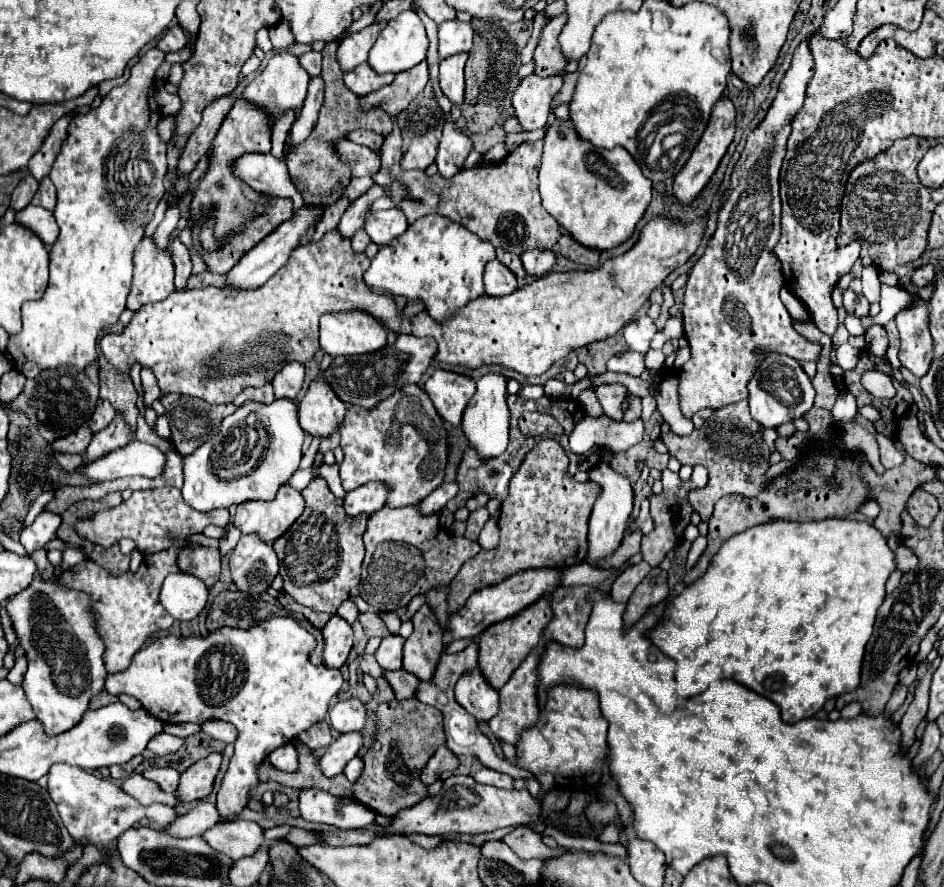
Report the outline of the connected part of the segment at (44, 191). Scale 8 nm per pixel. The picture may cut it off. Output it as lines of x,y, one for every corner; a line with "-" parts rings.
45,177
41,183
39,183
39,189
31,201
33,205
39,205
39,207
45,207
49,211
55,209
55,203
57,203
57,195
55,195
55,185
51,183
49,177

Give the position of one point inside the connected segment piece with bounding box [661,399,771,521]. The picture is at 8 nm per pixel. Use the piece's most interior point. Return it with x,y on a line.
732,427

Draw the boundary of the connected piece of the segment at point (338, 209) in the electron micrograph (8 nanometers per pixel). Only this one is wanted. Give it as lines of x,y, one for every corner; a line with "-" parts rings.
345,197
345,199
341,199
337,205
333,203
331,205
331,209
327,209
325,211
325,215
323,215
323,219
321,219
321,223
315,227
315,233
313,233
313,241
319,241
321,237
323,237
323,233
327,233
329,229
335,229
337,225
339,225
339,219
341,219
341,215
343,215
343,211
347,209
347,205
349,205
349,199

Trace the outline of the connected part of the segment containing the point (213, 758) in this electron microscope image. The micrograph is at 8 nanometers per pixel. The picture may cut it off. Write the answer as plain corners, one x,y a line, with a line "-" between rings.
211,753
205,759
199,759
197,763
193,763
183,775
181,775
181,783
177,789
177,795
183,803
193,803
197,799
203,799
211,793
213,789
213,781
215,775
219,771
223,755
221,753

